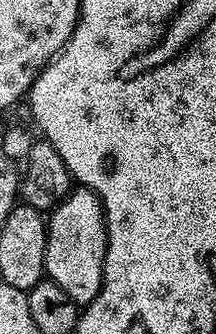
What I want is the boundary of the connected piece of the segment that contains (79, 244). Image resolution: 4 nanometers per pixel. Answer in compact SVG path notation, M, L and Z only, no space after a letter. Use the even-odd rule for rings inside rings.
M71 187L70 193L54 205L46 221L46 276L60 286L60 290L64 290L74 304L85 306L96 298L96 294L100 294L105 257L106 219L102 204L92 189Z

